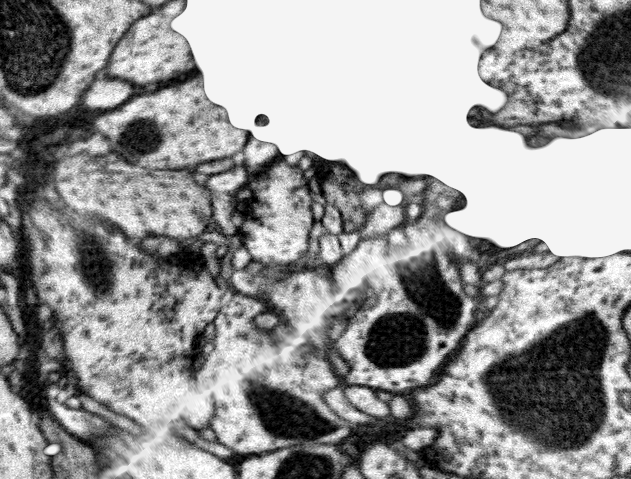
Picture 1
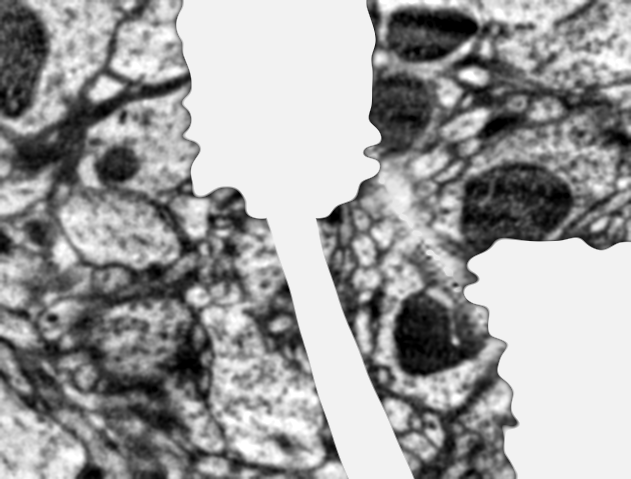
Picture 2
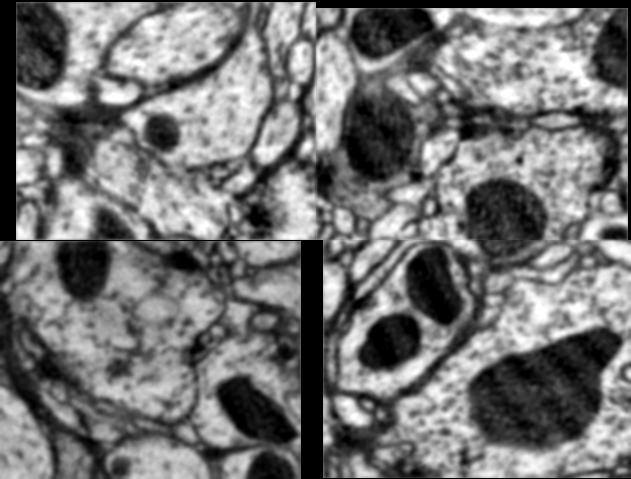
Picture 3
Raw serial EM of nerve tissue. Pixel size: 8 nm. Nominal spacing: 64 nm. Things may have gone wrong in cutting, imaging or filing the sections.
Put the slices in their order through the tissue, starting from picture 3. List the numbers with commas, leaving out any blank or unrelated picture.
3, 1, 2

